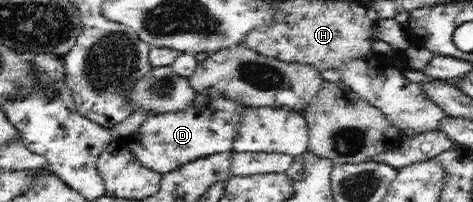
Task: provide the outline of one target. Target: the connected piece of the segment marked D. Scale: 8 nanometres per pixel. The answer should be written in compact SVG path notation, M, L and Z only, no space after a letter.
M207 91L197 93L196 100L197 104L185 114L148 117L131 136L123 139L123 147L131 151L133 161L162 178L196 160L222 152L229 153L235 138L235 108L243 106L227 99L212 98Z

